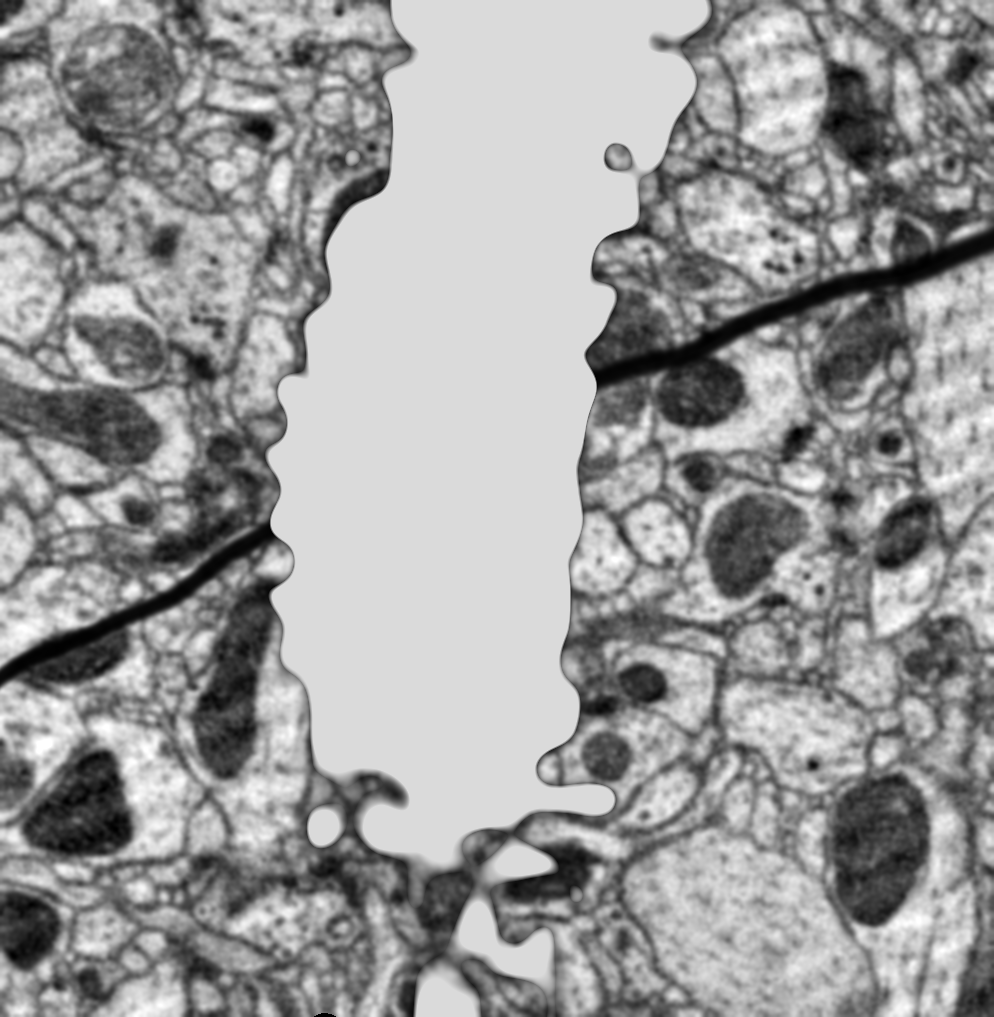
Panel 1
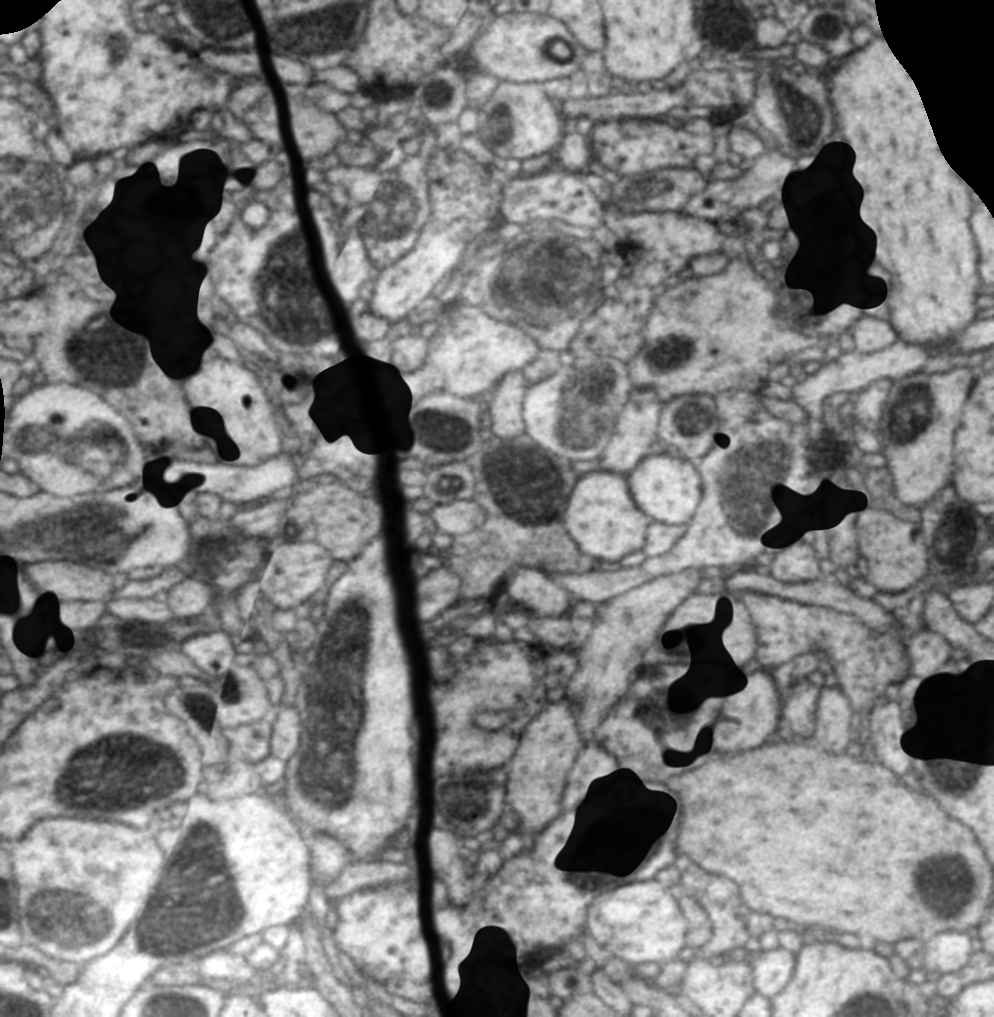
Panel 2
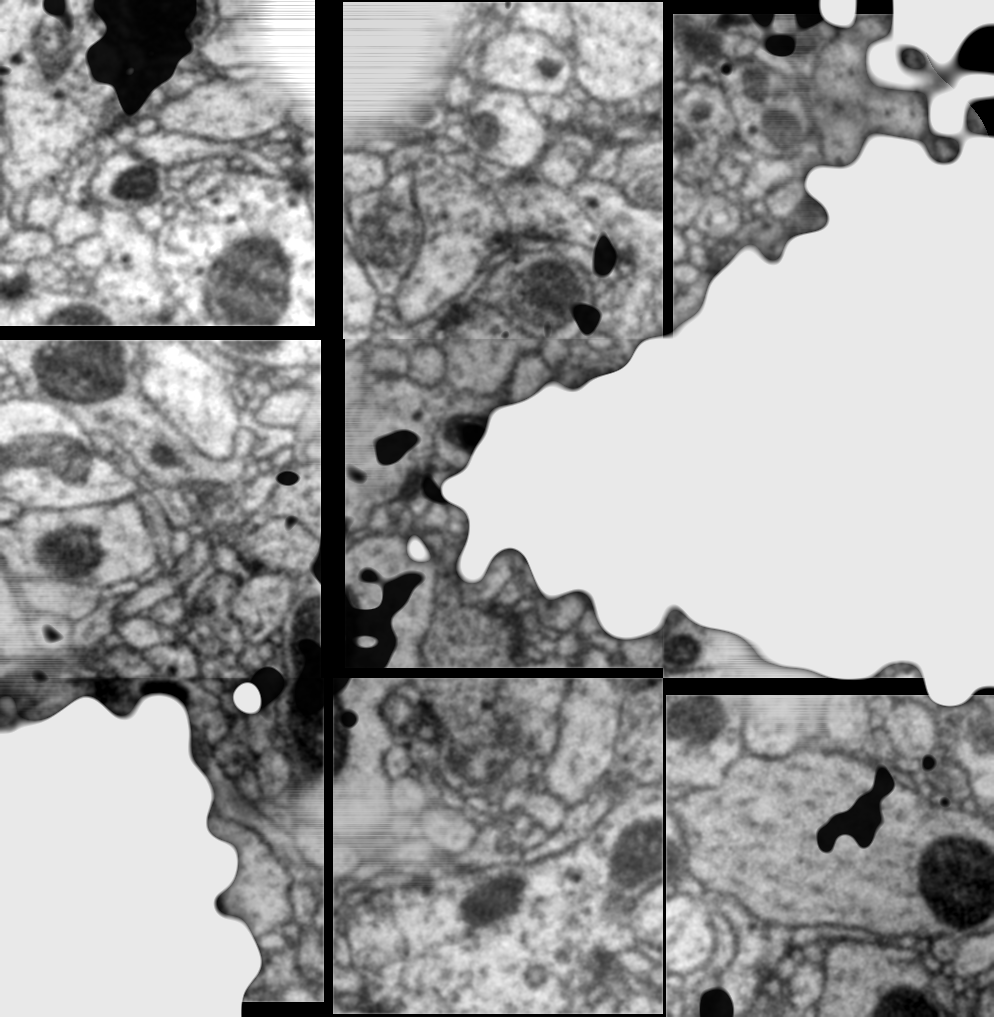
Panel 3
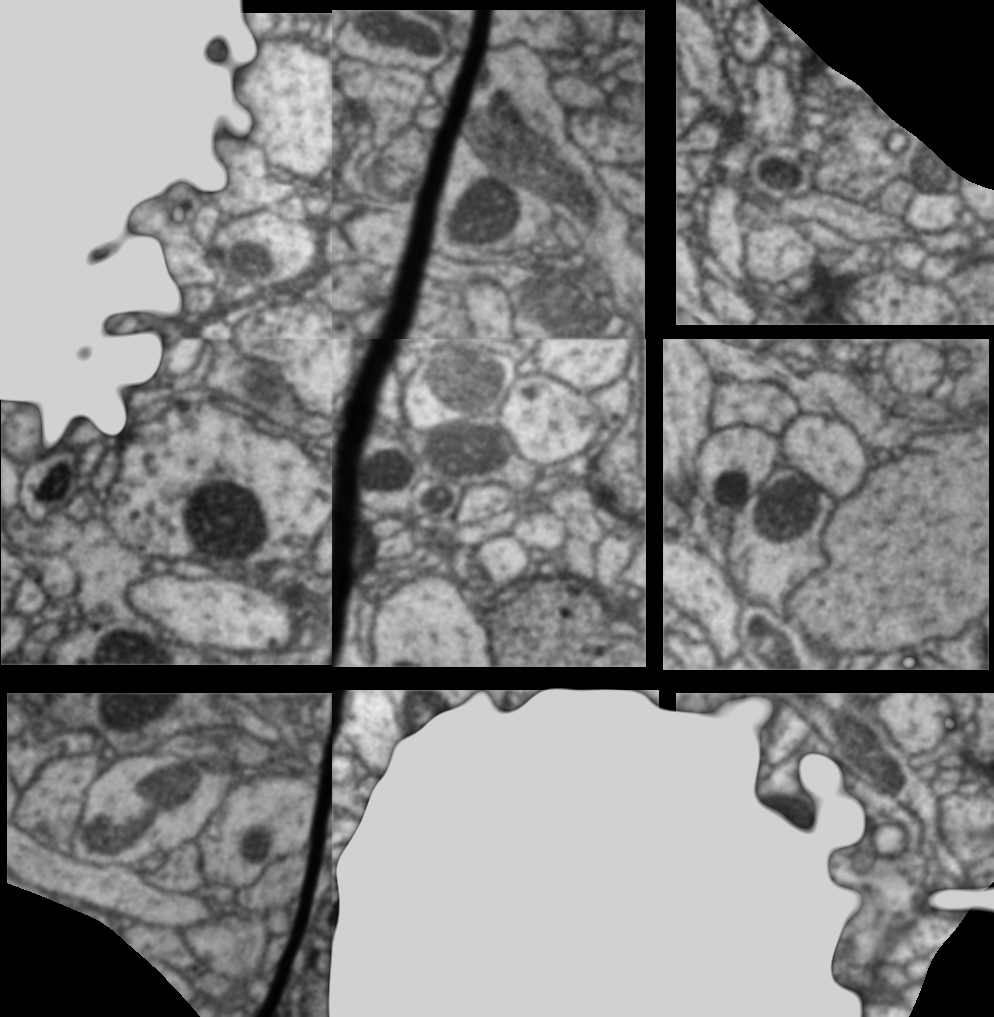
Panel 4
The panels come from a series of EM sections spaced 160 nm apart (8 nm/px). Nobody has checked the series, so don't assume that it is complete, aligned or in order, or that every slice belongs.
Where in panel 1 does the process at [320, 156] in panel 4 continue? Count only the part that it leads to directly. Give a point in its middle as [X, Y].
[779, 70]

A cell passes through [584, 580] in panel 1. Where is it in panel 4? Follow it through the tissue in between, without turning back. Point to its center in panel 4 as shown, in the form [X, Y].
[551, 420]

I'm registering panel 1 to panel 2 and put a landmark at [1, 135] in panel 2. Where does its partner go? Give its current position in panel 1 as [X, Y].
[114, 12]

